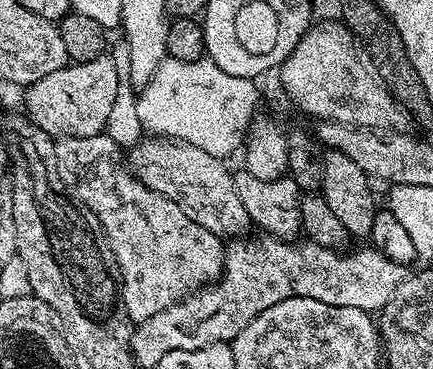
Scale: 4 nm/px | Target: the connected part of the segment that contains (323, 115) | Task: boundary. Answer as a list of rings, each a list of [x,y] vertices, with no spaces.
[[[342,21],[319,23],[307,28],[301,41],[278,68],[287,95],[315,121],[347,123],[350,127],[387,129],[401,116],[401,108],[379,80],[355,34]]]

